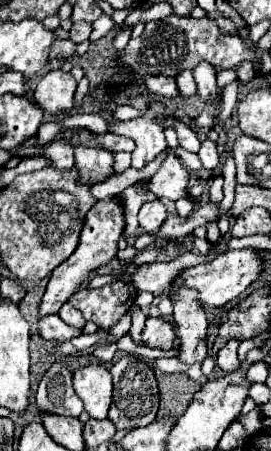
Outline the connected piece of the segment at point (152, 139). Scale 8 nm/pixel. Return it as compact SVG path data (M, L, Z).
M151 101L149 109L145 111L143 117L139 119L131 119L131 121L117 121L107 109L99 109L99 115L105 119L105 121L111 121L109 123L109 131L113 133L119 133L119 135L125 135L125 137L131 137L137 147L135 151L131 153L131 167L135 169L141 169L147 161L155 159L165 147L165 103L161 101Z

